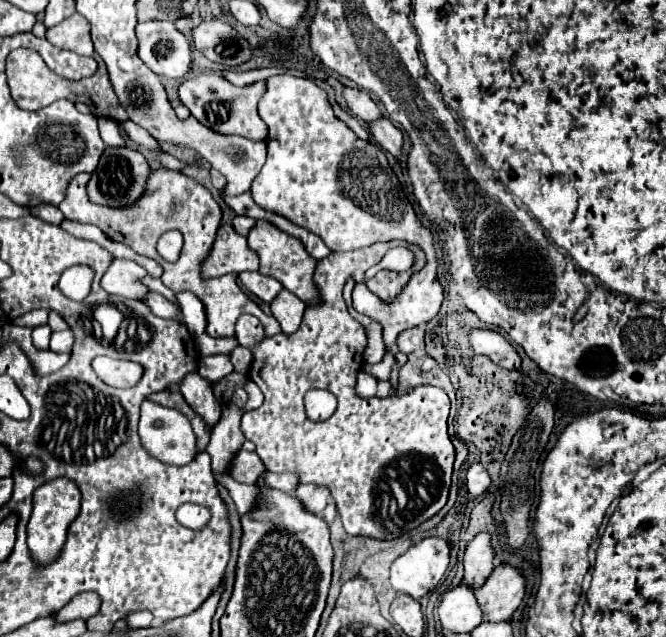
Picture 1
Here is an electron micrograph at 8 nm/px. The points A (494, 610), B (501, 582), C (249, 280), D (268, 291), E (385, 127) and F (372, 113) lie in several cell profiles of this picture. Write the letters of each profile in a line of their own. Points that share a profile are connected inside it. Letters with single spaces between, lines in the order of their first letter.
A B
C D
E
F

